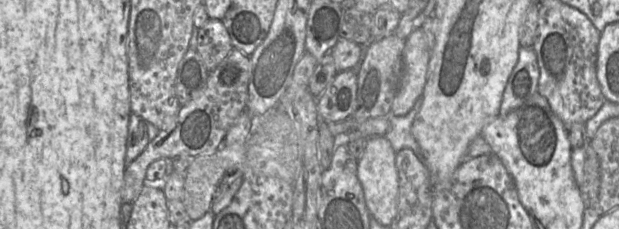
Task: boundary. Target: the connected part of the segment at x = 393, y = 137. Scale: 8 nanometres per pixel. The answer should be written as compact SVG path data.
M421 96L417 98L414 106L406 115L394 116L392 113L387 115L390 126L384 136L396 153L404 148L409 148L422 158L419 144L411 133L414 118L419 112L422 103L423 98Z

